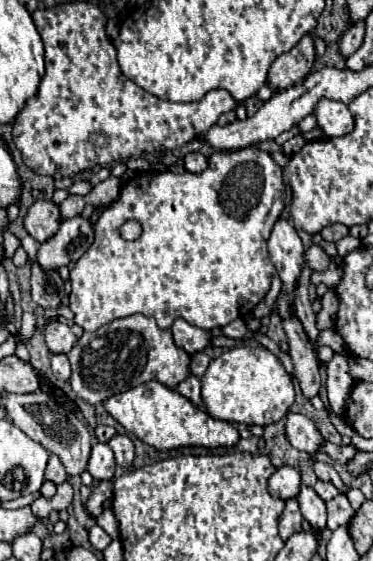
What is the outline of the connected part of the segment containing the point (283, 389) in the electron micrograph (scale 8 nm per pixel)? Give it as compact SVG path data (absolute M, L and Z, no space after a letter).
M233 347L211 361L201 379L201 397L215 419L243 425L271 425L281 421L293 405L293 381L281 361L265 347Z

